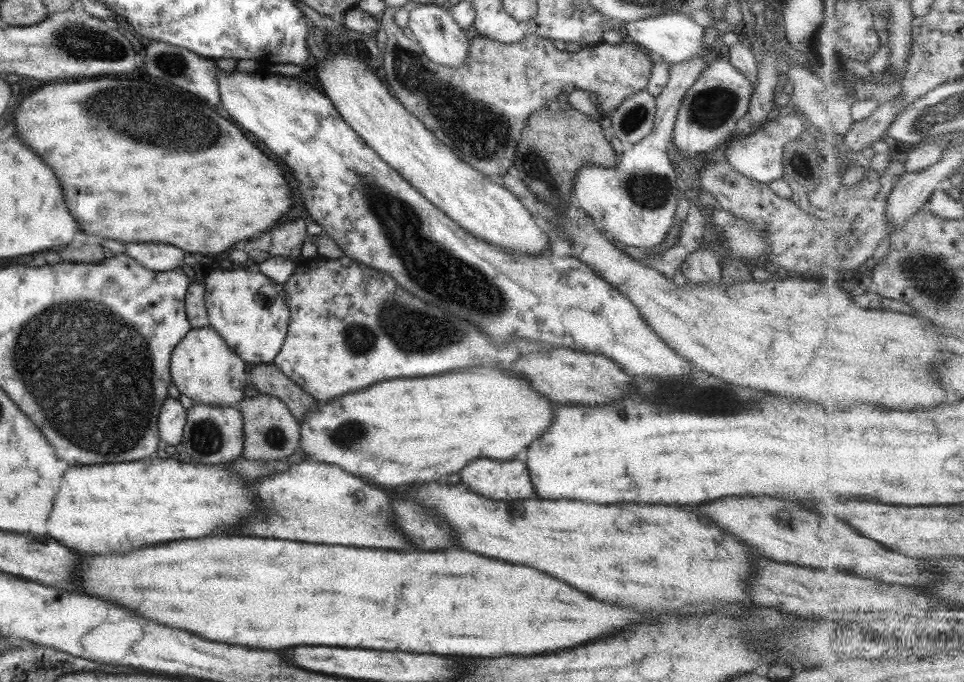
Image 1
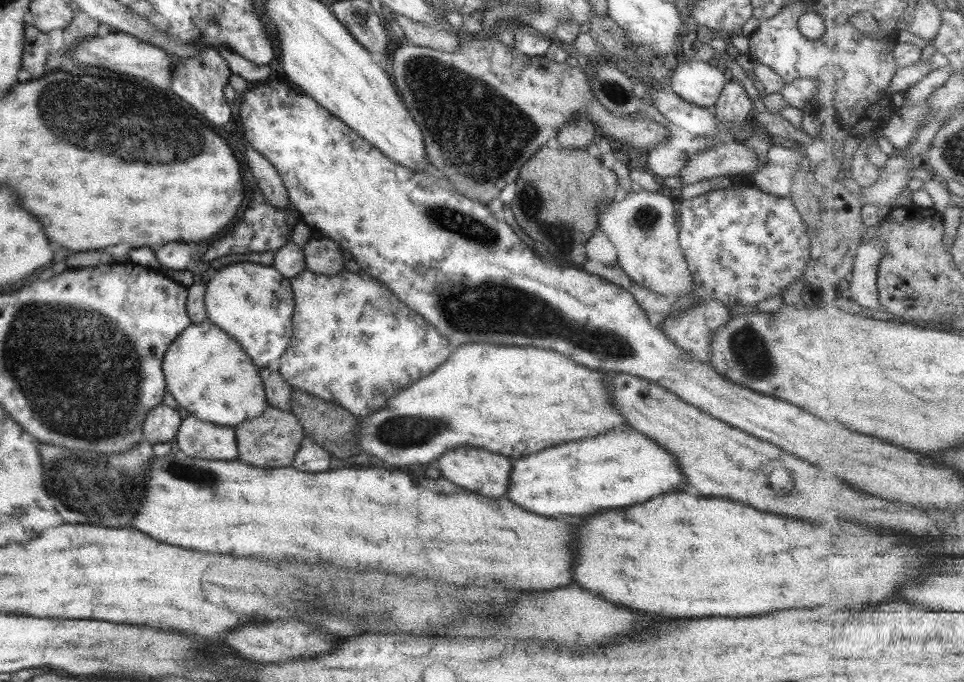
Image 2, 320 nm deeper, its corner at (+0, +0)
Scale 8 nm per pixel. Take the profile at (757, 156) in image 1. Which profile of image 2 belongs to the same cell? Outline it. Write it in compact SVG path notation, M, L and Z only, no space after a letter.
M731 140L721 146L712 146L691 154L676 177L682 186L687 186L713 176L730 177L752 172L757 165L758 161L751 150Z

